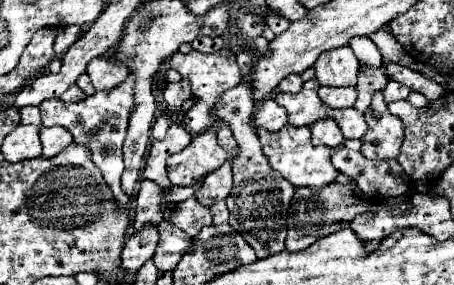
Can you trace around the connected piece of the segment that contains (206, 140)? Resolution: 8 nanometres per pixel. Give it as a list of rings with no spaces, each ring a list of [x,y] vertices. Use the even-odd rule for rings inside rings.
[[[216,132],[192,136],[192,142],[180,152],[168,158],[168,178],[174,186],[192,186],[194,180],[204,178],[212,170],[218,170],[226,160],[232,162],[238,154],[238,146],[228,152],[216,142]]]

